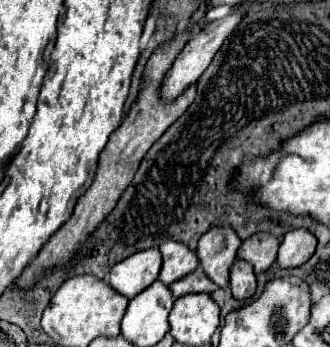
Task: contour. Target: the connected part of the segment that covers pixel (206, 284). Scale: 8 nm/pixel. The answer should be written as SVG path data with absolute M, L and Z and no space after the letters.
M197 267L191 275L169 285L169 289L173 291L173 297L181 297L185 293L213 293L217 289L217 285L211 283L211 279L203 273L201 267Z

